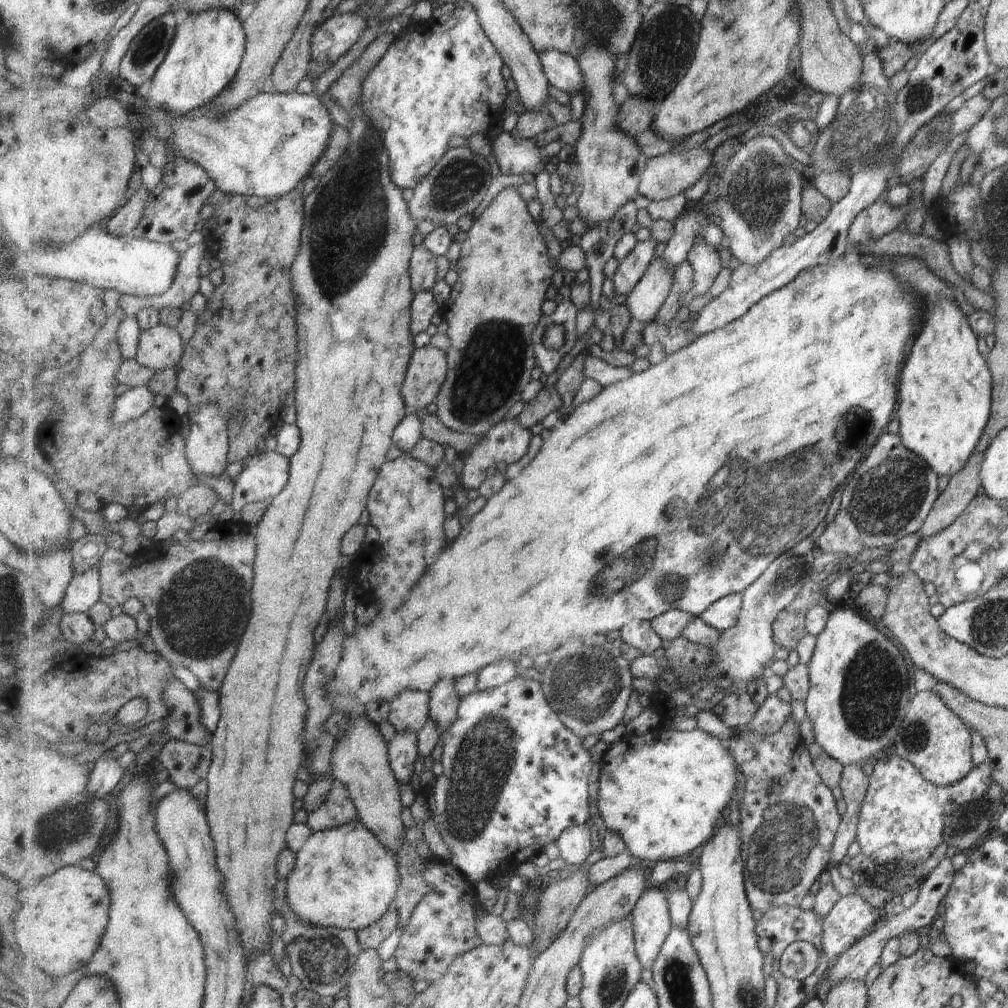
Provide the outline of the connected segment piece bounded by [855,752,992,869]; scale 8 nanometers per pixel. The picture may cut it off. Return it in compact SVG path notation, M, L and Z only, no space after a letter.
M893 752L878 757L868 776L868 789L860 805L856 825L861 853L879 868L893 864L912 869L921 864L941 843L943 820L959 804L985 796L992 779L987 763L979 764L954 784L937 785L923 780L915 768Z

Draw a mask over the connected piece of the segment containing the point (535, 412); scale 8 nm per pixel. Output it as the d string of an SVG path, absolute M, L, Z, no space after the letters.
M554 385L550 388L543 387L535 398L525 403L525 408L518 417L519 420L517 422L526 428L533 428L539 422L542 423L547 414L551 414L553 411L563 410L563 398L561 398L557 386Z

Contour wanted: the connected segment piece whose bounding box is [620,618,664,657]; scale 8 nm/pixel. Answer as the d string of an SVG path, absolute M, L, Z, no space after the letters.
M635 618L627 623L620 631L620 638L625 642L639 648L645 657L655 654L663 647L663 638L660 638L653 629L652 622Z

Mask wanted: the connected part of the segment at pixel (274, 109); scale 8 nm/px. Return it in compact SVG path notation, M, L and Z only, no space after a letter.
M299 92L259 94L251 102L243 104L231 112L223 112L223 114L211 110L210 104L201 106L201 108L193 110L191 114L183 114L183 116L169 114L167 110L155 112L167 123L164 133L159 132L155 118L149 119L145 116L141 121L146 134L151 134L156 139L159 138L158 149L165 151L166 146L169 146L173 150L173 154L179 154L180 161L199 164L201 168L205 168L205 172L211 174L219 191L227 195L255 195L270 200L289 195L291 191L298 188L299 182L303 178L311 175L311 168L323 156L323 152L329 144L333 126L335 126L320 97L299 94Z

